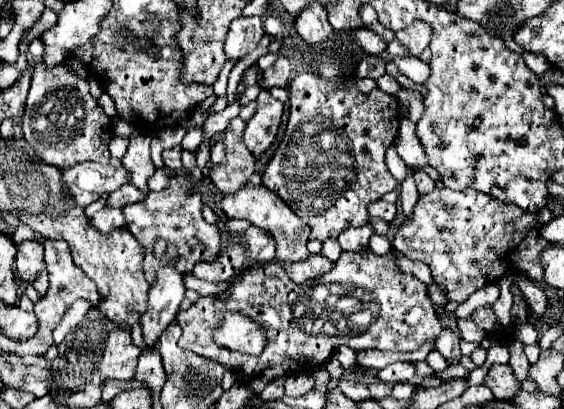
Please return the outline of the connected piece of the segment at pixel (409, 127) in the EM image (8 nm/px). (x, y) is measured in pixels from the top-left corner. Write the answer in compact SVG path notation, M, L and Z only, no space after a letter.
M408 118L400 120L400 130L396 136L396 148L400 158L410 164L412 168L424 168L430 166L426 162L426 152L422 150L422 144L418 142L418 136L414 136L414 122Z

